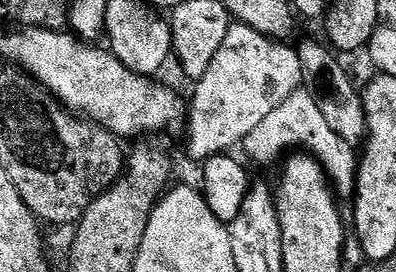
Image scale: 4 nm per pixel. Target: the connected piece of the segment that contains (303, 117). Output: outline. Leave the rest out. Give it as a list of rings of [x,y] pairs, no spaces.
[[[303,88],[277,104],[273,112],[269,112],[269,116],[265,116],[265,120],[261,120],[261,124],[257,124],[257,128],[253,128],[253,132],[249,132],[249,136],[241,143],[241,150],[255,162],[271,162],[278,154],[286,155],[296,148],[306,152],[318,163],[340,199],[350,199],[354,195],[357,156],[344,140],[329,128],[318,104]]]

